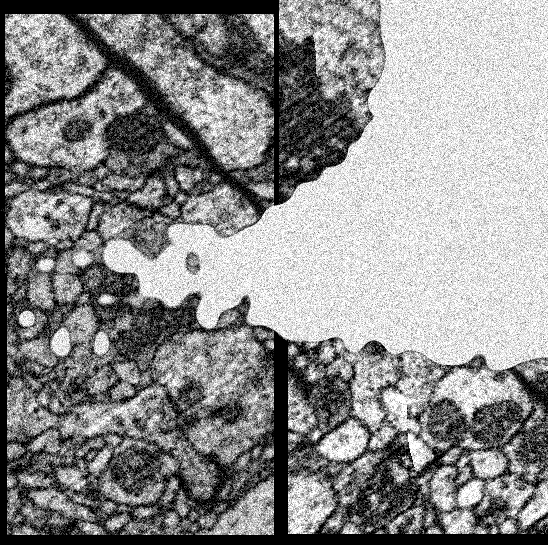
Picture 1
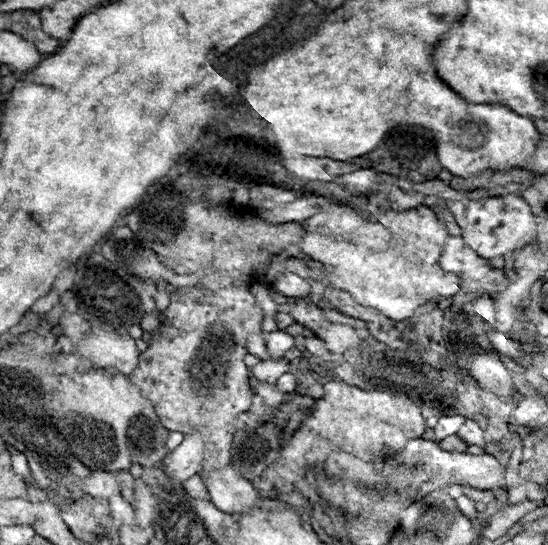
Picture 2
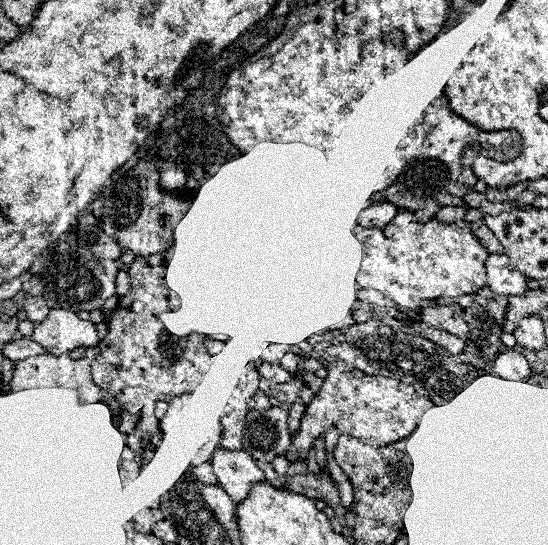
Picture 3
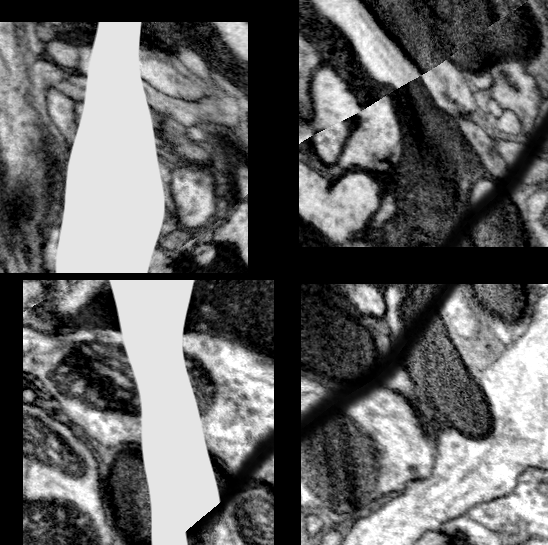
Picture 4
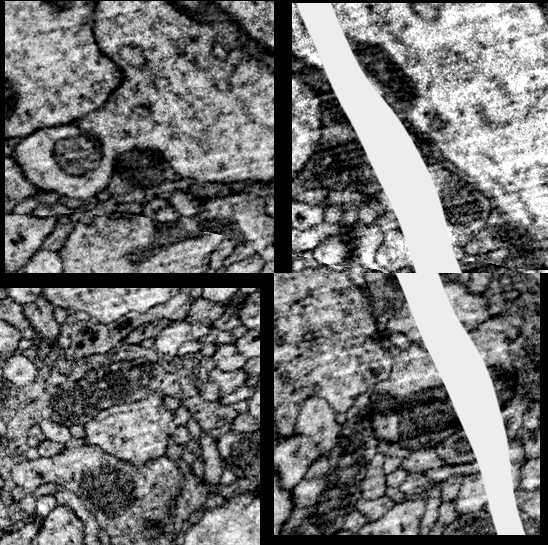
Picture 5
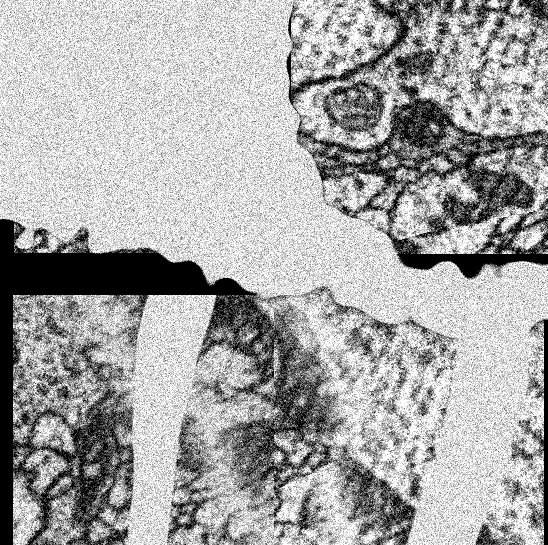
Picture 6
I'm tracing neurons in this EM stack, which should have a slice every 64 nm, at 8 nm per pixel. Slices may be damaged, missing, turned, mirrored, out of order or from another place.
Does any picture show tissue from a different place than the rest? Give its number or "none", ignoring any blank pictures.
4

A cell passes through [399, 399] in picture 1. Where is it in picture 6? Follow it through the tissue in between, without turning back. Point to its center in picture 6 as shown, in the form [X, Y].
[49, 433]

